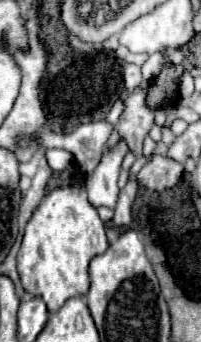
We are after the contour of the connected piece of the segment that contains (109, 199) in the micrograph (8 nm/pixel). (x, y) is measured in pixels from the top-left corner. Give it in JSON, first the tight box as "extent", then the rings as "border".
{"extent":[87,140,127,208],"border":[[[123,140],[115,148],[103,150],[103,158],[99,166],[93,170],[93,174],[87,180],[87,194],[93,208],[99,208],[99,206],[115,208],[119,200],[117,178],[119,178],[121,160],[125,154],[127,154],[127,144]]]}

